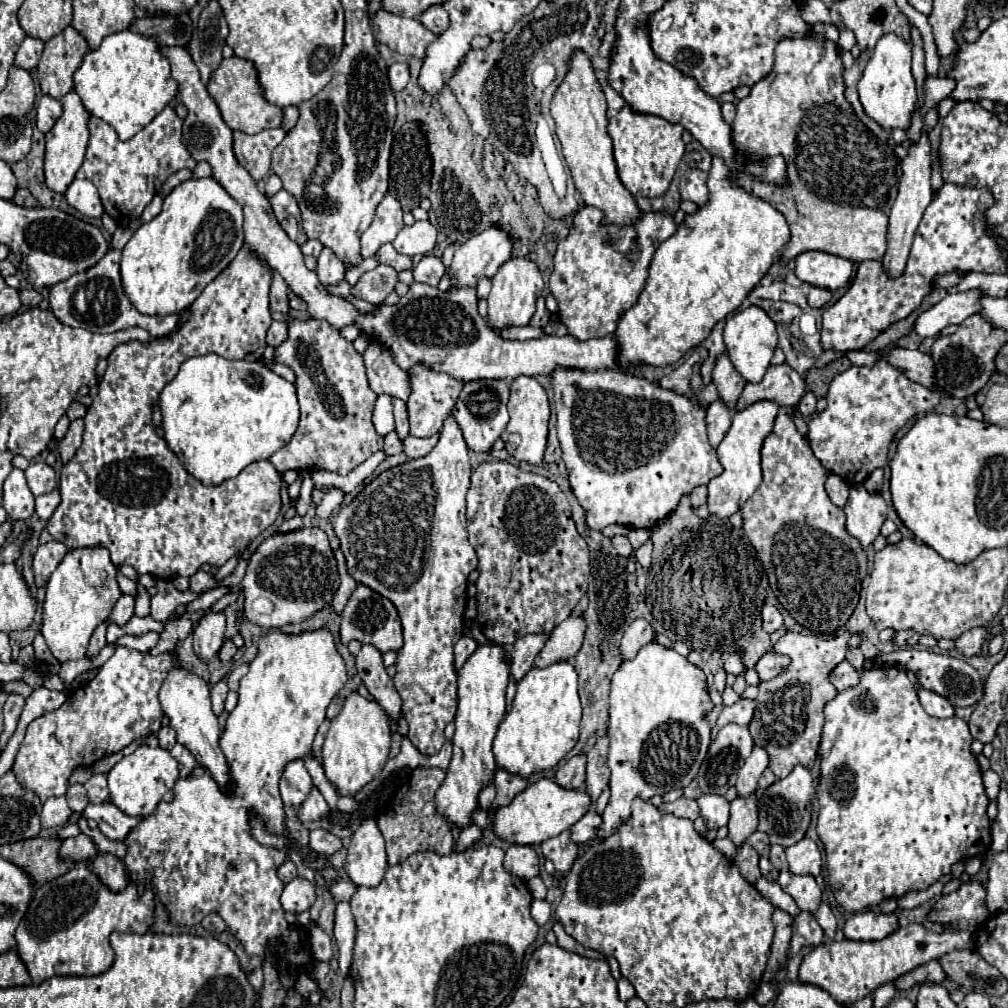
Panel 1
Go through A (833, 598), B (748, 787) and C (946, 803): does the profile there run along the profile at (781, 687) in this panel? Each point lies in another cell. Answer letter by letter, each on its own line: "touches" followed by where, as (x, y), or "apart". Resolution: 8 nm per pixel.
A: touches (825, 633)
B: touches (765, 751)
C: touches (824, 722)

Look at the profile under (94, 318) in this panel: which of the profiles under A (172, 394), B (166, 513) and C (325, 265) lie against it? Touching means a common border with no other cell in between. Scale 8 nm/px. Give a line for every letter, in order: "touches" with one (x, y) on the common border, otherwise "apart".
A: apart
B: touches (169, 334)
C: apart

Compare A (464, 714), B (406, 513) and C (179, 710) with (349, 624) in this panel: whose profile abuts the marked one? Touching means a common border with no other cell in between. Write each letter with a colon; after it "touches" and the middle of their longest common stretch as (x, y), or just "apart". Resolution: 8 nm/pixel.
A: apart
B: touches (393, 605)
C: apart

